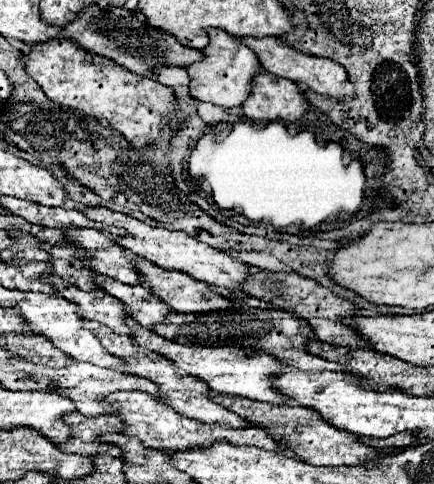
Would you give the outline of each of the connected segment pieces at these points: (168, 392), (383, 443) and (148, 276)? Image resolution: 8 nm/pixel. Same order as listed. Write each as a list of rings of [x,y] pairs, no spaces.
[[[84,321],[84,327],[88,327],[92,333],[96,333],[96,337],[108,349],[108,353],[120,355],[122,359],[128,361],[128,367],[130,367],[128,373],[130,375],[140,375],[140,377],[146,377],[146,379],[154,381],[160,387],[160,391],[164,391],[164,395],[160,395],[160,399],[164,399],[170,407],[176,407],[176,411],[182,411],[182,415],[192,415],[194,419],[200,419],[204,423],[226,425],[226,427],[232,427],[232,429],[244,429],[244,427],[252,425],[252,423],[244,421],[240,415],[236,415],[236,413],[224,409],[220,403],[216,403],[212,399],[212,389],[208,387],[208,383],[204,383],[198,377],[187,375],[173,363],[170,363],[164,355],[148,351],[146,347],[138,347],[132,337],[128,337],[128,335],[116,335],[112,329],[108,329],[108,327],[104,327],[104,325],[96,323],[96,321]]]
[[[394,435],[394,437],[386,437],[386,439],[368,439],[368,443],[372,443],[372,447],[408,447],[414,443],[412,435]]]
[[[136,257],[134,267],[142,273],[144,279],[144,287],[150,287],[162,301],[166,301],[170,305],[172,311],[180,311],[180,313],[210,313],[210,311],[220,311],[220,309],[228,309],[228,307],[240,307],[240,301],[234,299],[226,299],[218,293],[214,293],[210,289],[208,283],[200,283],[198,279],[190,279],[190,275],[184,275],[182,271],[168,271],[162,267],[156,267],[154,263],[150,263],[144,257]]]

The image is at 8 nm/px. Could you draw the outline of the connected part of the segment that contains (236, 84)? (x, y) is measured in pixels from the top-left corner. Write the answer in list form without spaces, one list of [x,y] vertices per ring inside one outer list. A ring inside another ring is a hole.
[[[212,29],[210,33],[210,47],[204,47],[204,61],[186,67],[190,73],[190,95],[198,101],[206,101],[212,105],[220,107],[240,107],[250,91],[252,91],[252,81],[258,73],[262,73],[262,67],[258,63],[258,57],[250,47],[246,47],[238,37],[222,31],[222,29]]]

